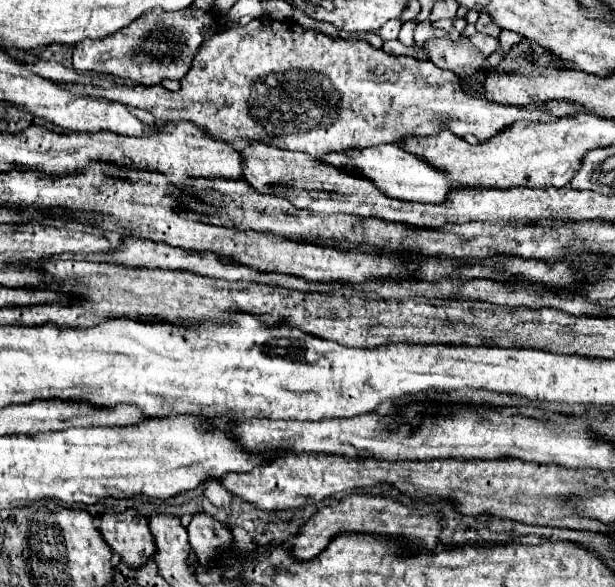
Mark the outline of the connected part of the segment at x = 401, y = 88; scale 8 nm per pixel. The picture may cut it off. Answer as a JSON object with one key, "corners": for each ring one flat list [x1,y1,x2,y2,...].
{"corners":[[255,18,251,20,247,26,233,26,223,34,215,34,213,38,209,38,203,46,201,52,195,56,193,60,193,68,189,70,189,74,181,80,181,90,179,92,169,92,165,90,161,84,153,84,153,86,111,86,111,88,97,88,97,86,83,86,83,84,61,84,65,88,69,88,69,92,77,92,81,96,95,96,95,98,105,98,111,102,121,102,125,106,133,106,133,108,143,108,149,110,157,122,193,122,195,126,199,126,201,130,205,130,209,134,209,138,221,138,227,144,237,144,241,148,241,144,245,144,247,140,255,140,255,142,263,142,263,144,273,144,277,148,285,148,285,150,293,150,293,152,305,152,311,154,315,158,321,158,329,152,341,152,341,148,367,148,367,146,375,146,375,144,389,144,389,142,399,142,407,136,429,136,433,132,439,132,439,128,449,126,449,130,457,136,465,136,465,134,473,134,477,136,481,142,491,140,493,136,497,136,501,130,513,126,515,122,541,122,541,114,547,114,545,120,555,120,561,116,577,116,579,112,585,112,579,104,557,104,555,106,555,114,549,108,537,108,537,106,507,106,507,104,497,104,493,100,487,100,483,90,473,90,467,92,467,88,461,84,463,80,459,76,455,76,453,72,445,72,441,68,437,68,433,62,421,62,409,56,393,56,387,54,383,50,375,50,367,40,357,40,357,38,329,38,327,34,319,32,319,30,309,30,303,28,301,24,293,22,293,20,285,20,285,22,277,22,271,18]]}

